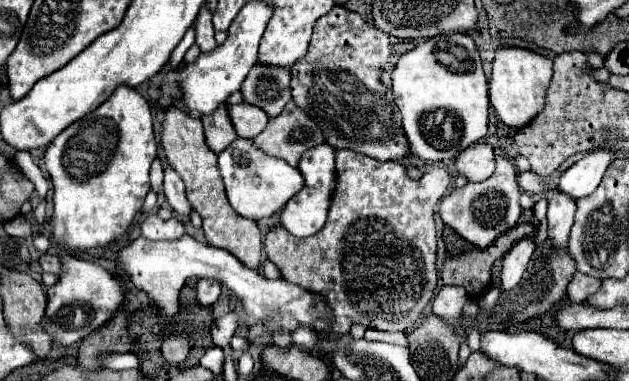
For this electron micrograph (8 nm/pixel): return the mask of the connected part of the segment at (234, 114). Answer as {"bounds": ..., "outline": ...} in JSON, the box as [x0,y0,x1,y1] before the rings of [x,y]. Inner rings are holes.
{"bounds":[228,102,268,138],"outline":[[[246,102],[228,106],[228,114],[236,134],[242,138],[256,138],[266,128],[268,122],[268,116],[258,106]]]}

